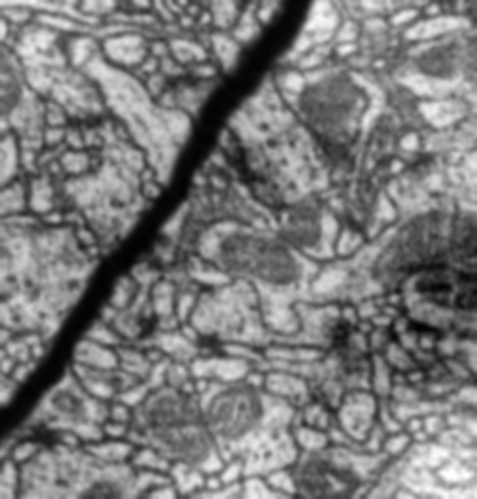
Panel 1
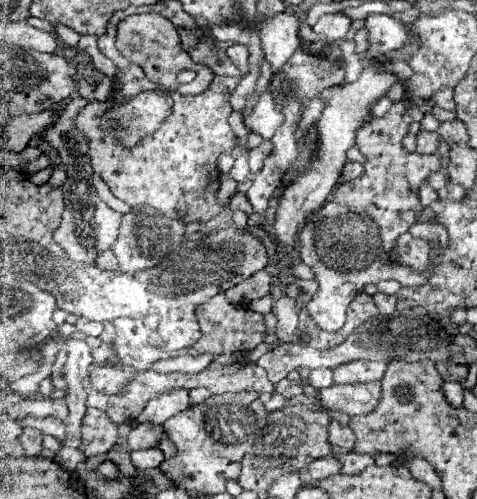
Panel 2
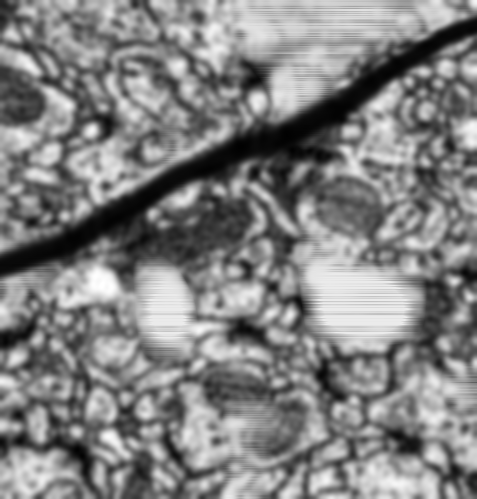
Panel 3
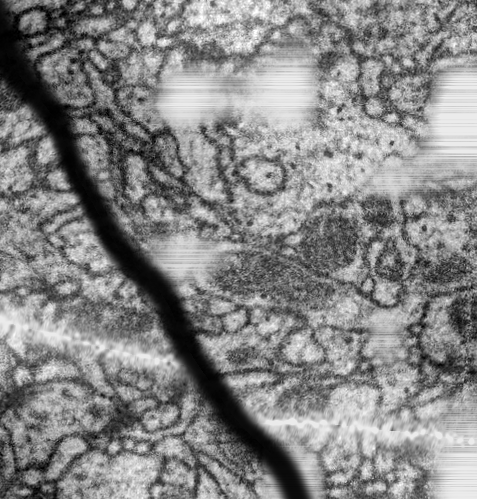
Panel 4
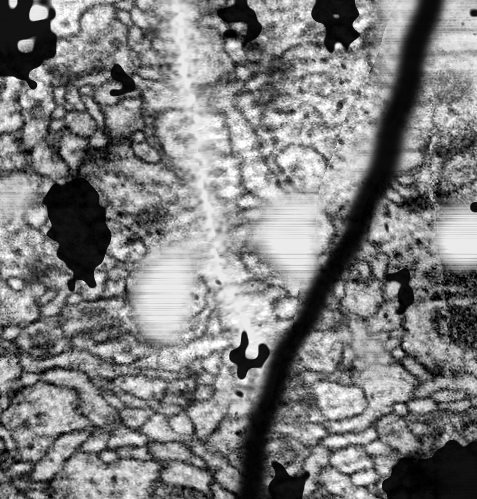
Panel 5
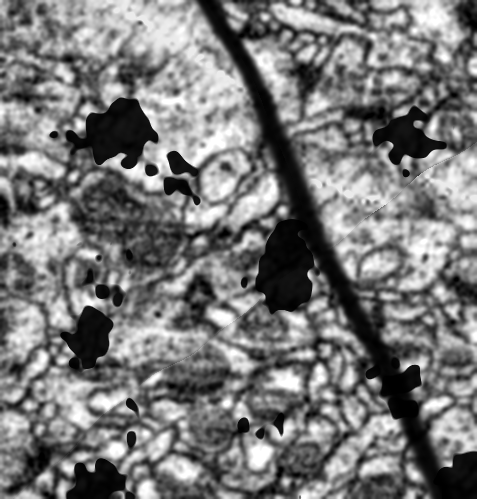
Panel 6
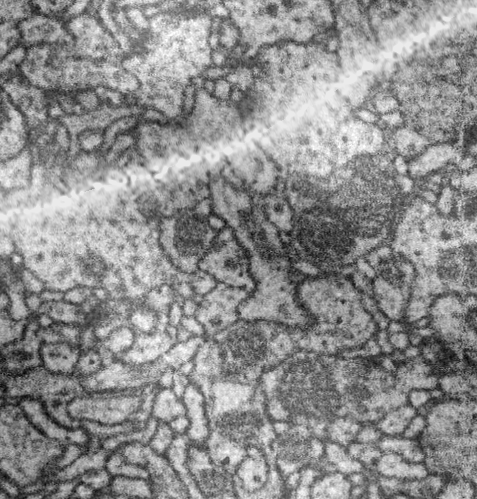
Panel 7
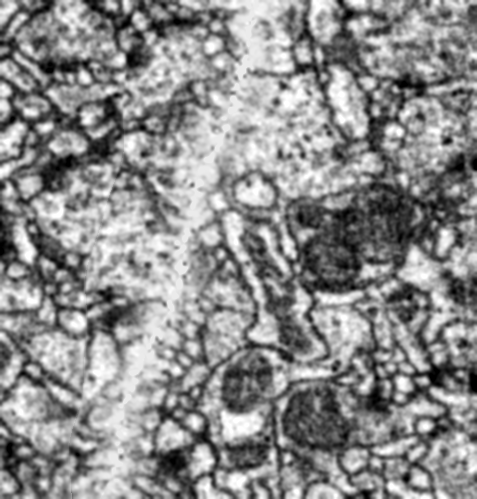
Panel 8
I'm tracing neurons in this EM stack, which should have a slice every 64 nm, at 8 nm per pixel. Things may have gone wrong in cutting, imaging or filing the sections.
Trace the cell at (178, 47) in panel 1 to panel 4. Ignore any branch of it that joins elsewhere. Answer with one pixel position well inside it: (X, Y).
(115, 52)

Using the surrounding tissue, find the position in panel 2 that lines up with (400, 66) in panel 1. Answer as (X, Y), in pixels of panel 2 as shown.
(60, 78)

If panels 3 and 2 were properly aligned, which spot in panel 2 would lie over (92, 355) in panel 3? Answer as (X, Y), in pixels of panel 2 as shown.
(88, 386)

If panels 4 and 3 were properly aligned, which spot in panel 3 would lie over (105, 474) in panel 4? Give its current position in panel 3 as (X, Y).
(400, 478)

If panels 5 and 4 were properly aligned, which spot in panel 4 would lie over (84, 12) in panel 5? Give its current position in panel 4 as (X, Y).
(41, 58)

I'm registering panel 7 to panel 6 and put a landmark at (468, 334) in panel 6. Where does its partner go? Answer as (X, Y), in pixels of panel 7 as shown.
(3, 334)

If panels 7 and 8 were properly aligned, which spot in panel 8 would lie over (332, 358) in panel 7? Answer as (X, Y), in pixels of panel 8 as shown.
(338, 384)

